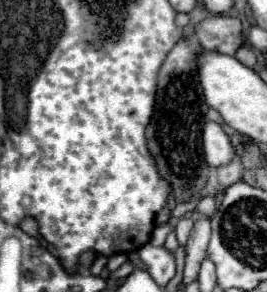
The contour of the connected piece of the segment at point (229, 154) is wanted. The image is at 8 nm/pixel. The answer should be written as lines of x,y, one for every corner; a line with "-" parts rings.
207,122
203,128
203,150
209,166
225,166
235,158
233,146
217,122

